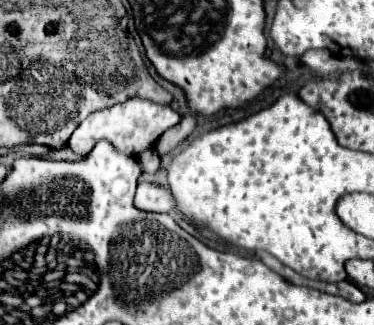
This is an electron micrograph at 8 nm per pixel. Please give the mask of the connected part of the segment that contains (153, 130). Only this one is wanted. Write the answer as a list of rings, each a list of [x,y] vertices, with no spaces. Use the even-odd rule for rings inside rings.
[[[128,99],[124,103],[118,103],[114,107],[108,109],[100,109],[94,111],[92,115],[88,115],[78,127],[76,131],[70,135],[68,139],[68,147],[78,153],[78,155],[88,155],[88,151],[94,149],[94,145],[102,139],[110,141],[120,153],[128,155],[128,157],[136,157],[138,153],[146,151],[148,147],[154,147],[154,143],[158,141],[158,137],[174,127],[178,123],[178,113],[168,107],[168,105],[158,105],[158,103],[150,103],[146,99]]]

